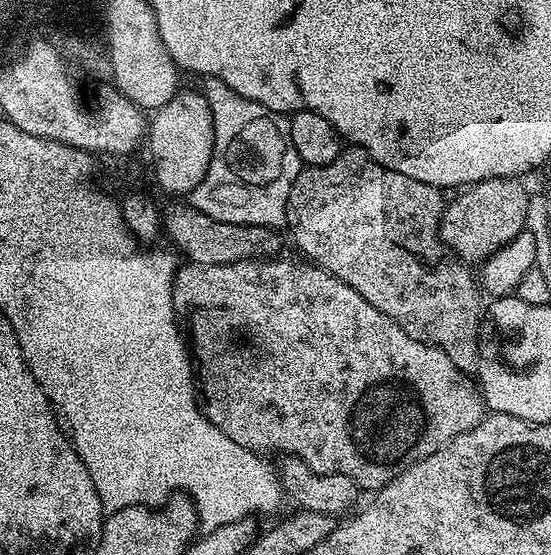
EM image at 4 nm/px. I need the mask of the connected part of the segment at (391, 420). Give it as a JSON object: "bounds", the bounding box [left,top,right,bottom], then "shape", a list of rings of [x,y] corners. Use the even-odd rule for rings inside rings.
{"bounds":[172,255,488,491],"shape":[[[274,255],[269,259],[251,259],[236,263],[219,265],[195,265],[186,263],[175,272],[172,287],[172,303],[175,310],[184,318],[184,325],[190,328],[188,345],[192,350],[192,361],[196,366],[196,389],[200,394],[200,408],[204,416],[232,443],[240,443],[248,451],[259,455],[266,452],[278,453],[288,457],[299,457],[314,473],[339,473],[348,475],[358,484],[359,490],[377,491],[383,489],[396,475],[415,465],[420,459],[432,455],[441,445],[446,445],[456,435],[472,431],[487,416],[488,410],[482,399],[482,390],[473,376],[464,374],[443,349],[412,339],[388,315],[376,311],[348,283],[336,279],[326,269],[320,268],[305,259],[289,261],[283,255]]]}

